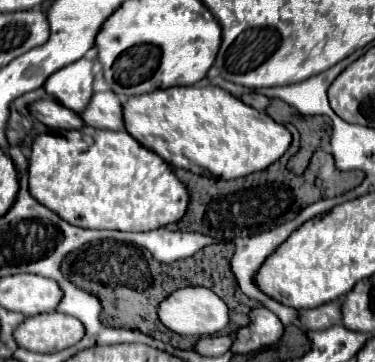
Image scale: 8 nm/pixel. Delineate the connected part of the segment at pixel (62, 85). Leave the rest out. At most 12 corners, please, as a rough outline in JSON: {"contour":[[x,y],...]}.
{"contour":[[92,62],[60,68],[44,82],[52,100],[80,114],[92,98]]}

